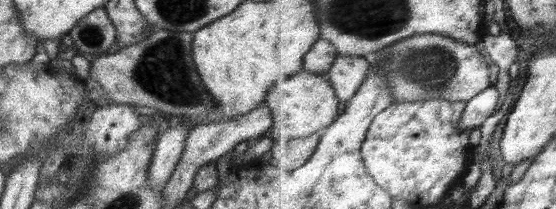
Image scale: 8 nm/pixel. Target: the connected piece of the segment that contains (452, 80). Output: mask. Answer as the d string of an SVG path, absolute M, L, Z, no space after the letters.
M442 33L419 34L416 37L406 39L389 47L384 52L381 52L380 56L382 56L382 62L380 63L384 65L382 69L387 69L387 64L389 64L389 78L392 79L396 102L412 102L438 98L470 102L478 94L482 94L486 89L493 86L492 82L490 82L490 64L482 56L480 48L476 44L461 42L461 40L450 37L450 35Z

